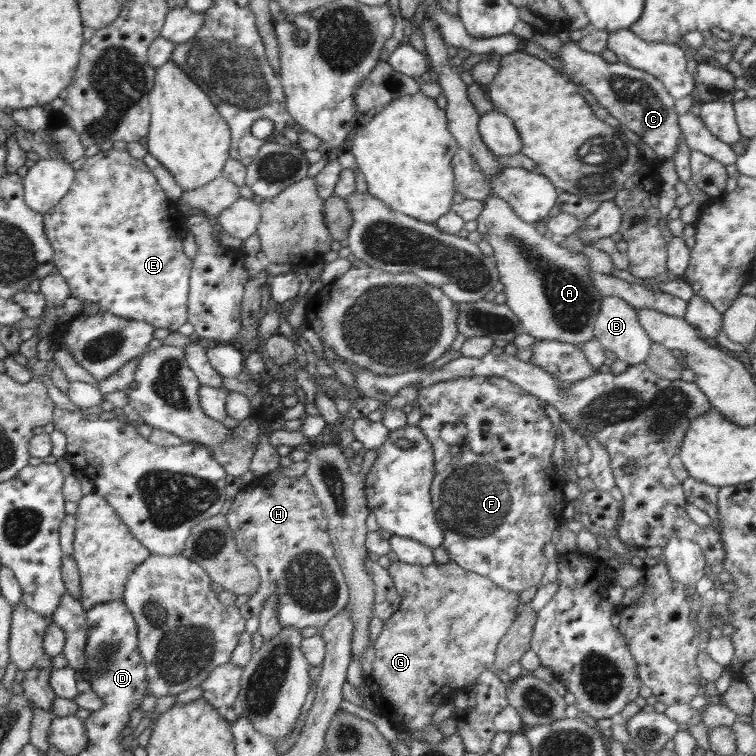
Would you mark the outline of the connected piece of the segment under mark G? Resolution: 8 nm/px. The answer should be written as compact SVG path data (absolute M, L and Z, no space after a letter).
M397 560L390 563L387 571L401 597L401 604L390 619L384 620L384 630L374 642L376 654L372 670L366 674L369 690L377 713L390 720L400 733L408 730L429 732L423 742L438 745L447 737L442 731L438 732L432 723L432 715L482 672L494 670L498 643L517 618L515 611L521 603L521 593L503 589L488 577L466 570L454 561L420 566Z

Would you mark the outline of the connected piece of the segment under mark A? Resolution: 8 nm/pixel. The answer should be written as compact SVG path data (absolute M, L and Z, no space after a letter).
M488 195L484 209L478 215L476 222L477 231L494 250L492 256L494 256L500 274L499 280L504 284L505 303L514 312L515 318L520 319L526 333L536 339L558 340L573 345L579 345L595 338L594 325L602 296L590 280L588 256L584 256L580 251L576 254L576 245L574 249L563 248L552 241L551 235L540 234L535 224L520 219L510 204L496 195Z

